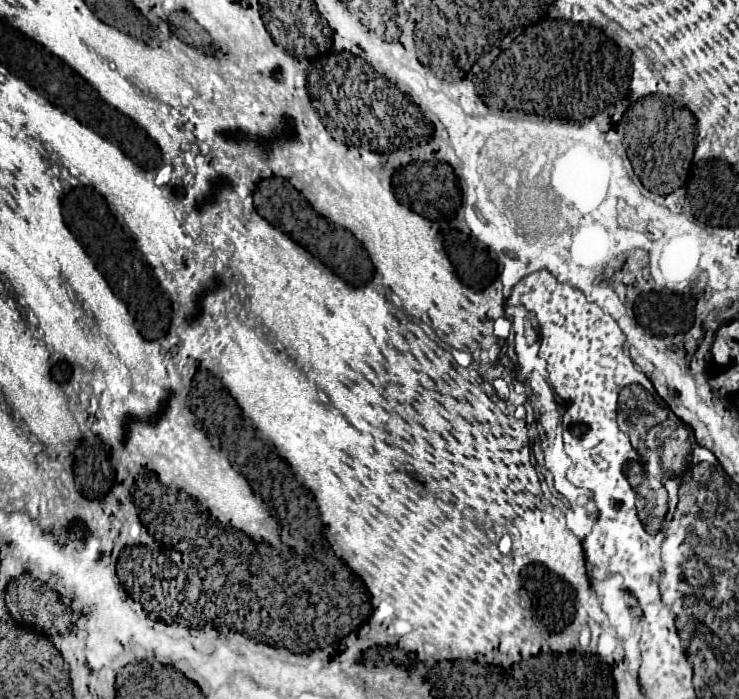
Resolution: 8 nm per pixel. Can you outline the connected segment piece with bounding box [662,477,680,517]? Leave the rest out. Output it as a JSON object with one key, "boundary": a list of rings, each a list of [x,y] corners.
{"boundary":[[[676,477],[663,478],[662,484],[667,489],[669,499],[669,509],[666,517],[673,517],[678,503],[678,485],[680,485],[680,479],[676,479]]]}

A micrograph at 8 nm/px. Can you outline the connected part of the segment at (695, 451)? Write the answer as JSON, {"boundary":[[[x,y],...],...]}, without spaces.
{"boundary":[[[691,430],[689,433],[689,439],[692,444],[692,464],[695,465],[702,462],[704,456],[715,456],[711,451],[697,444],[695,436]]]}

